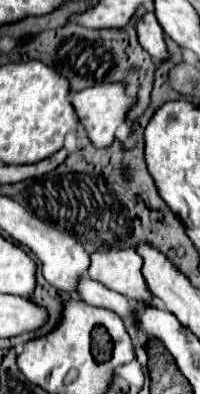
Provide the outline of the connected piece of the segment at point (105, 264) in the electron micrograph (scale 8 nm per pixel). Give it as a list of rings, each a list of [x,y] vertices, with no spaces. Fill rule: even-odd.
[[[110,249],[110,251],[100,251],[100,253],[92,253],[90,259],[92,259],[92,265],[88,269],[88,275],[94,281],[100,281],[104,287],[122,293],[132,303],[136,303],[136,301],[152,301],[152,305],[154,305],[154,297],[152,297],[152,293],[148,293],[148,287],[144,285],[144,275],[142,275],[142,263],[144,261],[136,253],[136,249],[124,249],[124,251]]]

